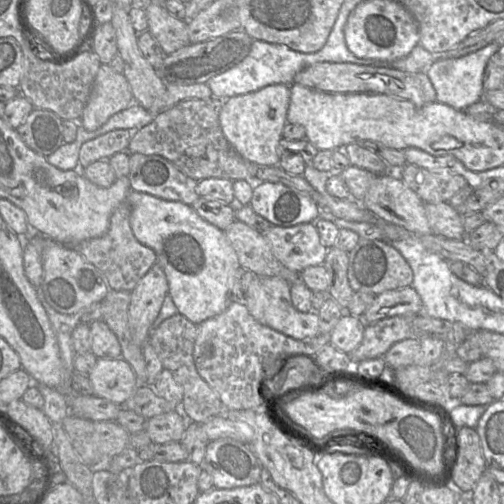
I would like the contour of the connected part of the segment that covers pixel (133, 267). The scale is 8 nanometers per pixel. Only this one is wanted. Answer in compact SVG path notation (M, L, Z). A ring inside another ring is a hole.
M127 202L121 203L110 218L108 231L99 238L81 242L75 248L105 278L108 287L115 291L131 292L140 279L147 274L157 262L156 253L140 243L130 227L131 207Z

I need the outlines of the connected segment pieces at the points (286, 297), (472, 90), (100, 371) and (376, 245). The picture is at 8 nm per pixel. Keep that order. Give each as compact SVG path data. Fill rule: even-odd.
M258 276L250 285L244 304L250 314L261 324L294 339L313 338L320 334L319 316L316 311L300 312L292 304L291 283L272 276Z
M491 42L485 47L459 58L443 58L437 56L425 70L431 81L437 102L447 104L457 110L465 110L483 98L483 76L489 58L499 49L500 45Z
M122 357L98 358L87 375L93 395L124 405L140 384L132 367Z
M360 238L357 245L348 252L348 281L353 291L364 291L374 295L385 291L411 286L413 272L406 259L386 239Z

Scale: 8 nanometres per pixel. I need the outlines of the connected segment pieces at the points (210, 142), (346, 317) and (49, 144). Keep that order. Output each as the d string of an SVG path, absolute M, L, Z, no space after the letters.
M214 96L184 100L155 114L153 120L130 139L127 152L159 155L197 182L207 178L259 182L258 166L239 155L223 134L219 114L224 100Z
M344 312L328 336L328 342L347 354L362 342L365 322L361 317Z
M34 108L16 131L30 149L45 157L64 143L62 119L50 110Z

